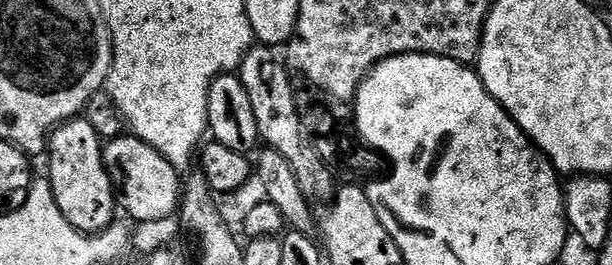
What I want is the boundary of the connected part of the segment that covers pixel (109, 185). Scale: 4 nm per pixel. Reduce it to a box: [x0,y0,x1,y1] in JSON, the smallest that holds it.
[47,116,119,235]

